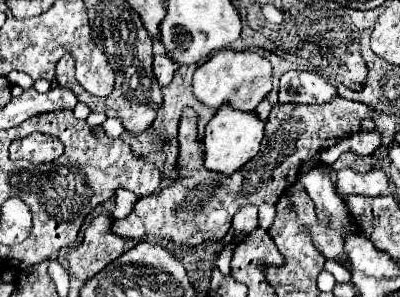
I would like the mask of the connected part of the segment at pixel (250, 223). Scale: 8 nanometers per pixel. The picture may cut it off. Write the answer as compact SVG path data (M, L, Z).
M243 206L235 216L233 216L233 228L235 232L253 232L257 228L257 206Z

